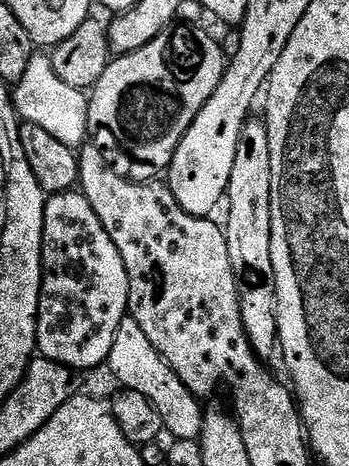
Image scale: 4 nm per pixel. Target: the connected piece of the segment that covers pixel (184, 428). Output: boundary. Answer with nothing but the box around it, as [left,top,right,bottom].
[107,317,205,441]

